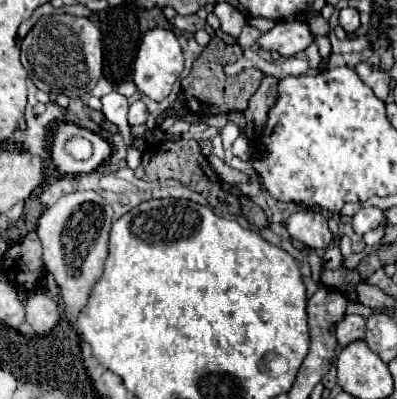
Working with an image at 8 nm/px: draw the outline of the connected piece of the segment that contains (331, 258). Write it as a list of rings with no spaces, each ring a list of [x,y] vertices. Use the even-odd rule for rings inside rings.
[[[333,247],[331,251],[325,251],[323,255],[323,261],[329,269],[337,269],[341,265],[341,253],[339,253],[339,247]]]

